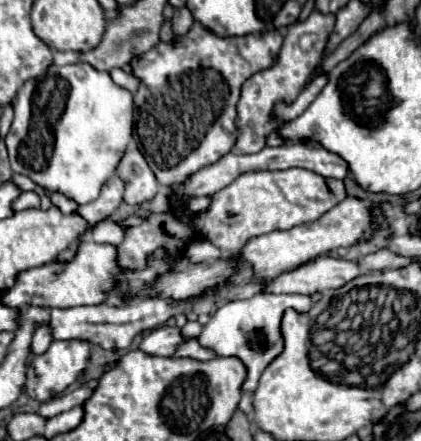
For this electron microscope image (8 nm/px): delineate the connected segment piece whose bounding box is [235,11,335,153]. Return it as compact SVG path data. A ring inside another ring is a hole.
M315 11L305 21L289 25L277 65L271 67L271 69L255 73L253 77L249 77L243 83L241 99L239 99L239 115L237 115L237 125L241 129L241 135L235 143L239 153L257 153L257 151L267 147L267 137L277 129L273 107L277 103L291 105L297 99L297 95L301 93L301 89L307 83L309 75L319 65L319 61L321 61L321 57L327 49L329 35L333 33L333 29L335 29L335 15L331 15L331 13L323 15L323 13L315 13ZM303 33L315 33L317 35L317 43L313 45L311 51L301 51L301 47L299 47L299 37Z

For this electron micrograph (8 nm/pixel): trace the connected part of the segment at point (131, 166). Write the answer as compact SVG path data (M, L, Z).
M137 147L123 155L117 175L125 181L125 203L129 205L141 205L159 191L159 183Z

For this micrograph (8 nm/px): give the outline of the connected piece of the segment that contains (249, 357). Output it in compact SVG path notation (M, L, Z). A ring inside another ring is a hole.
M259 293L251 299L243 301L231 301L223 305L215 317L211 317L209 325L203 327L199 335L199 343L203 347L213 349L221 357L239 357L247 367L247 379L243 383L243 391L255 389L257 381L263 373L263 369L283 351L283 339L279 333L279 323L283 317L283 311L287 307L293 307L295 311L305 313L311 309L313 301L309 295L275 295L275 293Z

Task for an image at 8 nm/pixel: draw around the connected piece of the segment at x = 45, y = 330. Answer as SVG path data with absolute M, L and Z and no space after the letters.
M41 323L35 329L35 333L33 333L33 341L31 341L33 353L37 353L37 355L45 353L47 347L51 345L51 341L53 341L53 337L51 337L51 325L49 323Z

